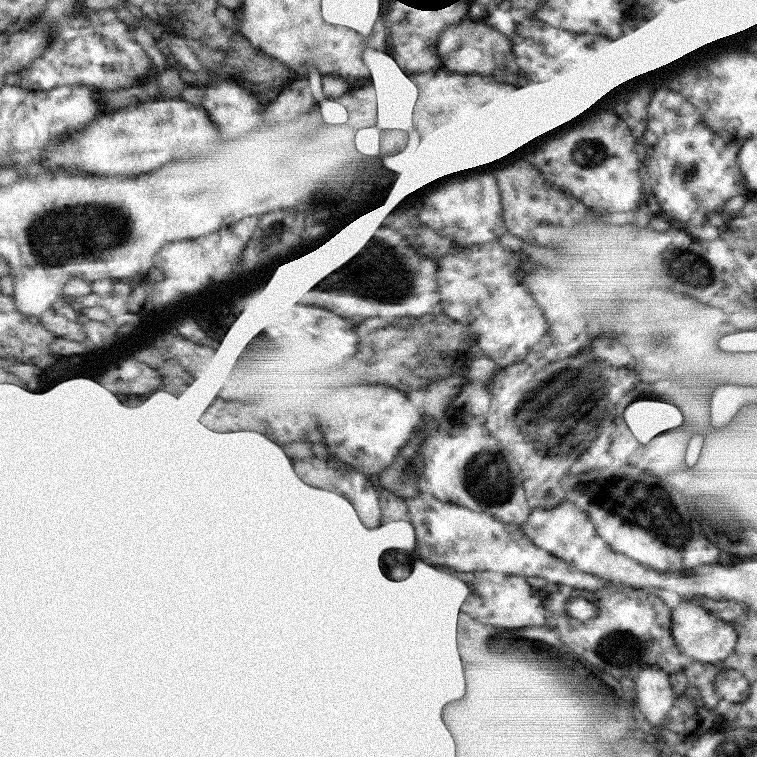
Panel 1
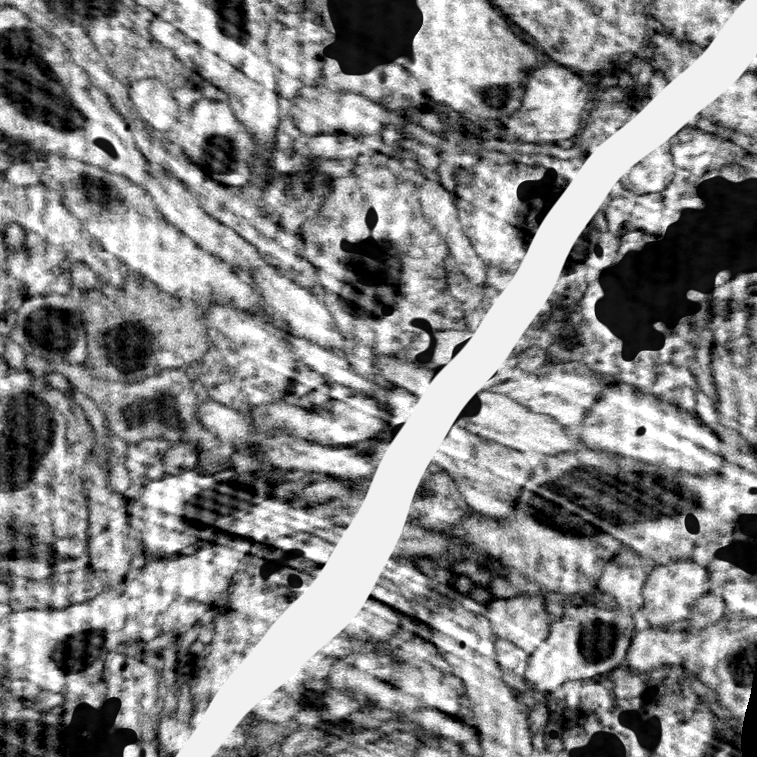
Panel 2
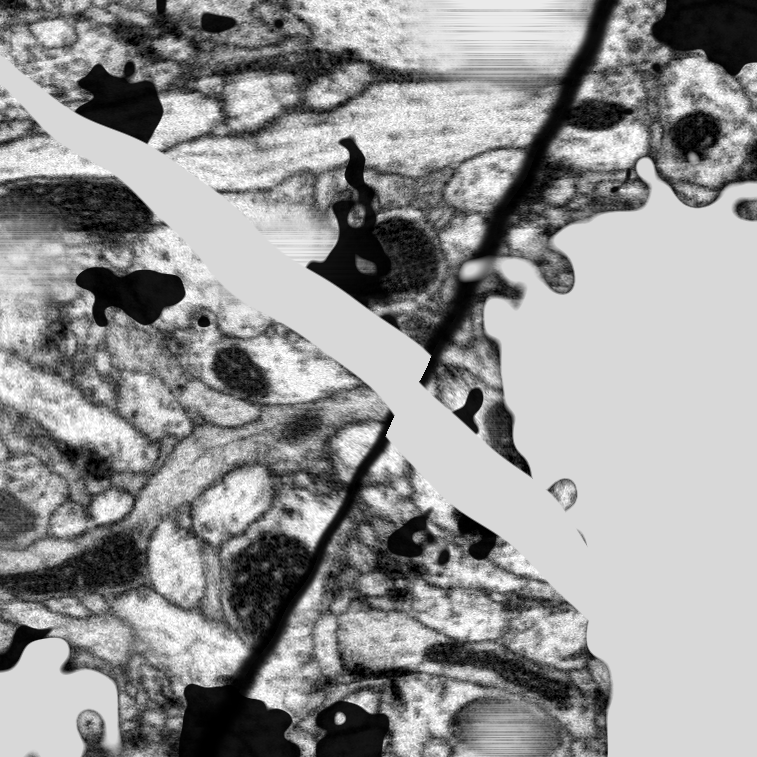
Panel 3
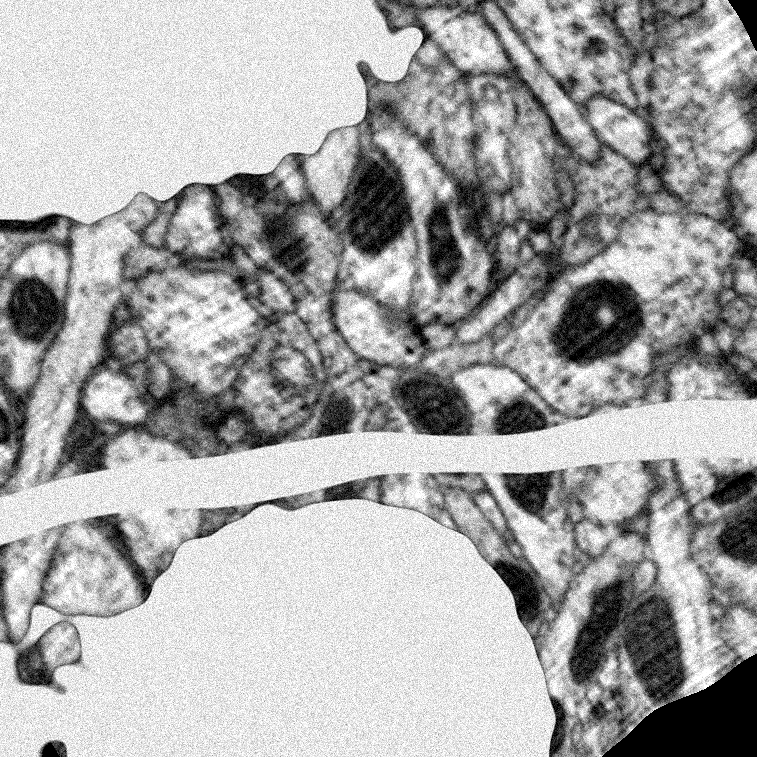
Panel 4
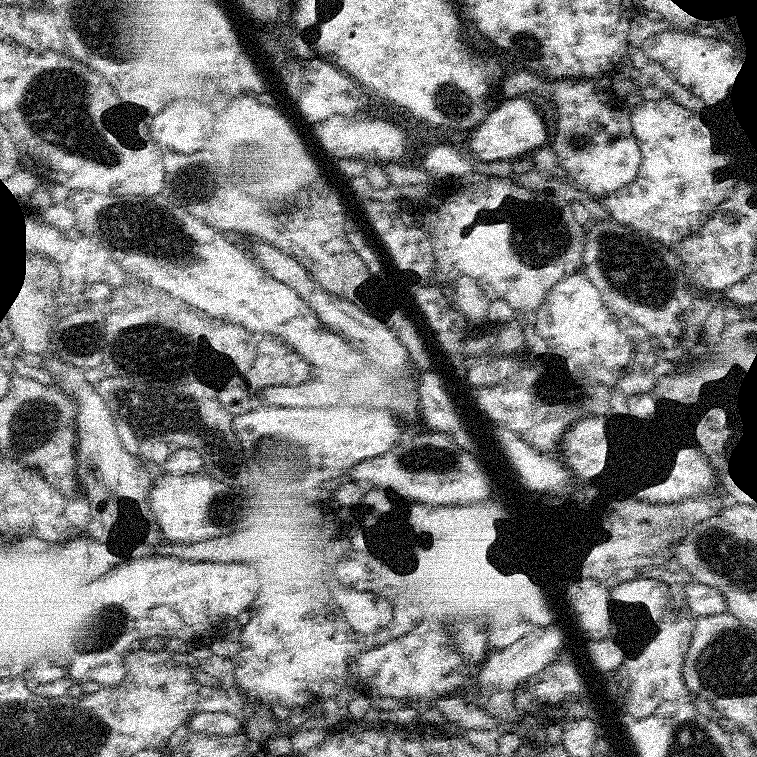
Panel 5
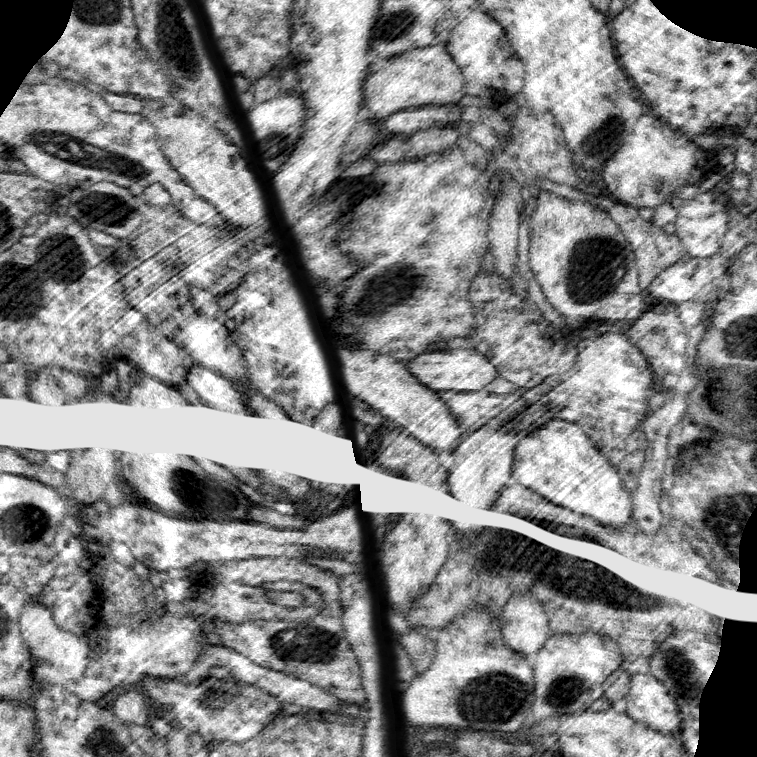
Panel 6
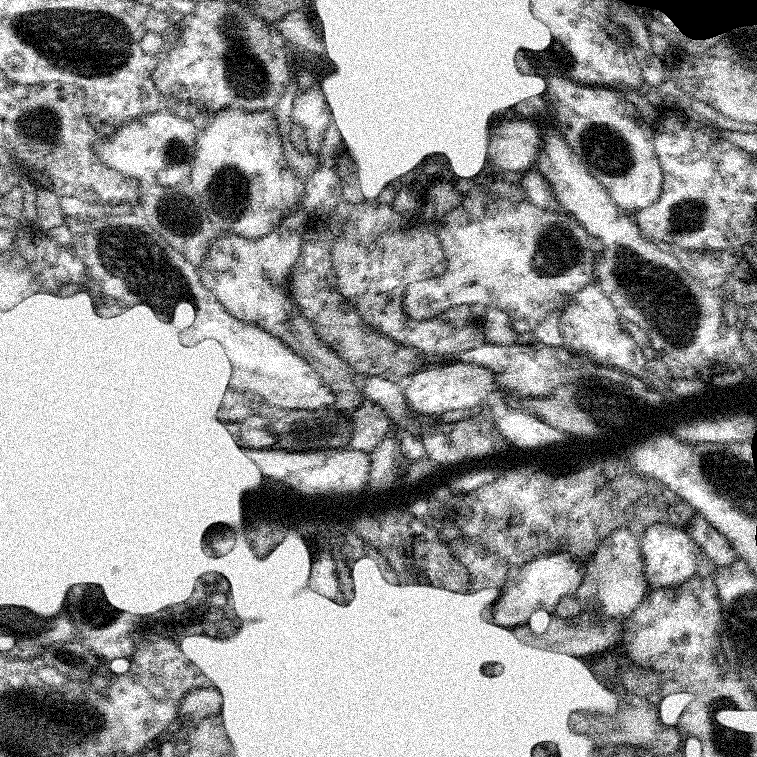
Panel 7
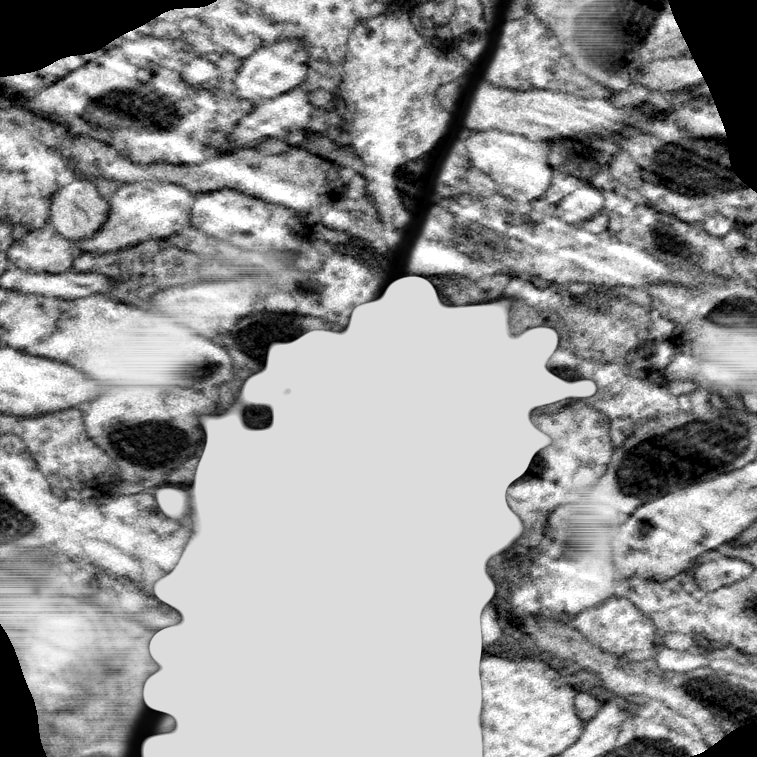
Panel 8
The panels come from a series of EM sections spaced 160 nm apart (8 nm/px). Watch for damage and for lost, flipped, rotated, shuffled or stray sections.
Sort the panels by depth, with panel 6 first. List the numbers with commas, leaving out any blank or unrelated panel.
6, 2, 5, 7, 4, 8, 3, 1

